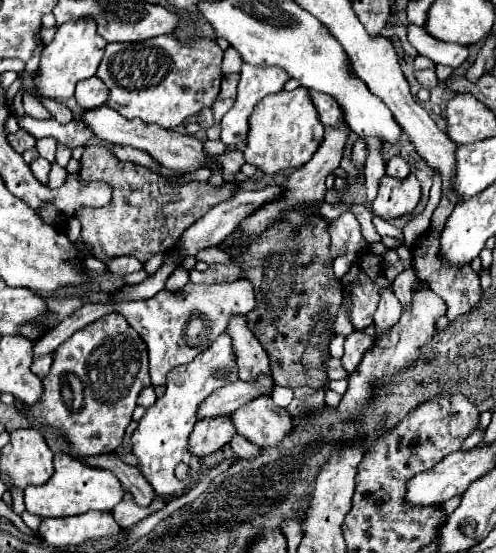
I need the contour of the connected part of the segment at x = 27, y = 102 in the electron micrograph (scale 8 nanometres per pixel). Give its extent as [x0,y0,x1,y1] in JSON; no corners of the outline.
[23,95,53,119]

